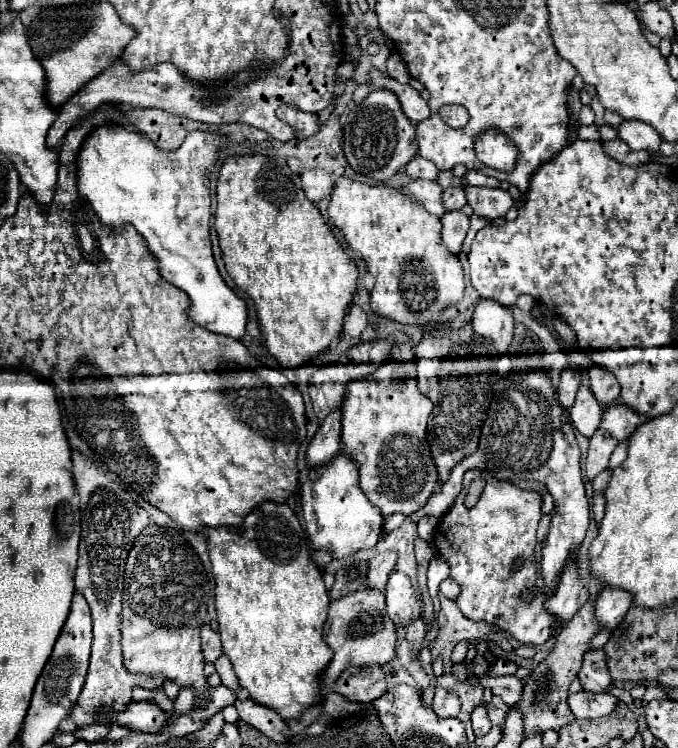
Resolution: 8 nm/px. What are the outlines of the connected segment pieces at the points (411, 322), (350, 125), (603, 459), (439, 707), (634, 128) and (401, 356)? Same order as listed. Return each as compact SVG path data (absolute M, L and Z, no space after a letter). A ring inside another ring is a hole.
M340 178L328 204L328 216L344 234L346 244L358 252L368 272L376 278L370 304L378 316L406 326L430 328L440 322L444 308L462 300L462 264L442 246L440 218L428 214L410 196L394 188L372 188Z
M372 90L362 104L352 106L342 130L342 150L350 168L376 182L392 178L400 168L406 166L406 162L410 162L418 154L414 126L406 116L402 116L402 108L398 106L398 100L394 98L394 94L390 94L390 90Z
M594 434L590 438L590 448L586 456L586 476L592 482L600 472L608 468L608 460L618 442L608 438L608 434Z
M436 688L434 700L432 700L432 710L438 718L454 718L460 712L460 700L456 694Z
M622 122L618 128L618 136L632 148L632 150L646 150L656 154L660 150L662 138L656 130L650 130L644 122Z
M394 344L390 360L410 360L410 358L414 358L410 344Z

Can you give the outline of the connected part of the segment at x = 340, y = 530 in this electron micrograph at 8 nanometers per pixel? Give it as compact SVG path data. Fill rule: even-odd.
M338 454L330 464L314 468L300 486L302 512L306 531L314 550L332 554L332 560L348 558L360 550L372 548L382 536L382 514L362 494L358 486L358 466L344 454Z

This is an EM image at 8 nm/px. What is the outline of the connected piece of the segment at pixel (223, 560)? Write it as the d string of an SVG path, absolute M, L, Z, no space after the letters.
M262 502L258 504L250 514L246 514L244 524L240 528L226 528L226 526L218 526L218 528L206 528L204 530L206 540L208 540L208 554L210 554L210 562L212 562L212 572L214 572L214 580L216 580L216 590L214 590L214 598L216 598L216 612L218 612L218 626L220 626L220 638L222 638L222 646L224 646L224 654L230 658L234 672L238 676L240 686L250 694L252 700L256 700L262 706L272 708L274 712L278 712L284 720L288 718L300 718L302 710L312 706L312 704L320 704L320 686L318 686L318 676L324 670L324 666L328 666L330 662L330 648L322 638L322 626L326 622L326 614L328 614L328 592L324 588L322 582L322 574L320 570L312 564L310 554L308 554L308 540L306 534L300 526L300 520L296 516L296 512L286 504L286 502Z

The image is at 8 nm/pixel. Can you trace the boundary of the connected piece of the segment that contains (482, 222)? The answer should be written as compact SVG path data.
M473 214L470 217L470 228L467 232L466 238L464 239L462 248L465 252L470 251L471 244L477 234L477 231L482 229L484 226L490 223L490 220L486 220L486 218L480 218Z

